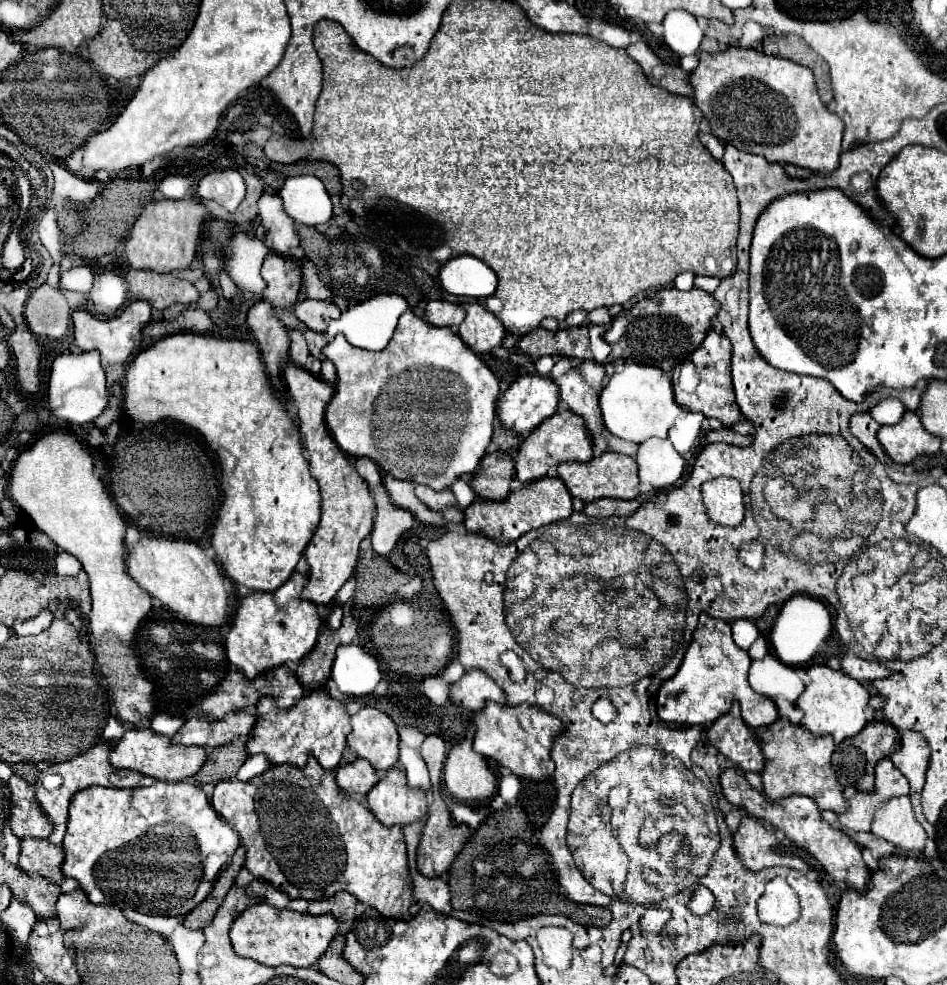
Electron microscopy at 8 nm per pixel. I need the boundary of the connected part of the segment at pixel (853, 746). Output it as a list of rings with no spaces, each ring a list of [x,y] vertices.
[[[882,720],[868,722],[854,738],[840,742],[832,756],[832,764],[838,772],[838,780],[842,786],[854,786],[858,790],[872,790],[874,788],[874,766],[878,760],[886,758],[894,750],[898,750],[900,732]]]

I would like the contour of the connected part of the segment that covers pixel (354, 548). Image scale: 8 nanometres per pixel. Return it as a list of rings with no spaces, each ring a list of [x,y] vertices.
[[[290,360],[284,364],[284,380],[288,394],[298,404],[298,424],[304,436],[304,448],[310,454],[310,472],[318,480],[322,494],[322,518],[304,552],[310,564],[310,580],[302,590],[302,598],[326,606],[334,600],[336,592],[354,572],[358,560],[358,546],[372,532],[374,500],[370,496],[370,490],[366,490],[366,482],[358,478],[358,472],[350,464],[348,456],[340,450],[340,446],[334,442],[332,434],[326,428],[324,412],[334,394],[332,386]]]

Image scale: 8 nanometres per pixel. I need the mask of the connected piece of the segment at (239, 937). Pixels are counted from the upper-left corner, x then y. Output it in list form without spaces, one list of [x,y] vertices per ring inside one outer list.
[[[254,904],[238,914],[230,928],[230,940],[238,956],[252,958],[266,966],[288,964],[294,968],[308,968],[318,962],[318,958],[328,950],[334,934],[338,932],[338,920],[330,914],[310,916],[294,910],[278,910],[270,904]]]

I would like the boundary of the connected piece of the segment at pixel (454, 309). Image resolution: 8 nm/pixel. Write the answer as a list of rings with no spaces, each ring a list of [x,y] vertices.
[[[432,300],[426,306],[426,318],[434,326],[450,326],[458,328],[466,318],[466,308],[462,304],[452,304],[446,300]]]

